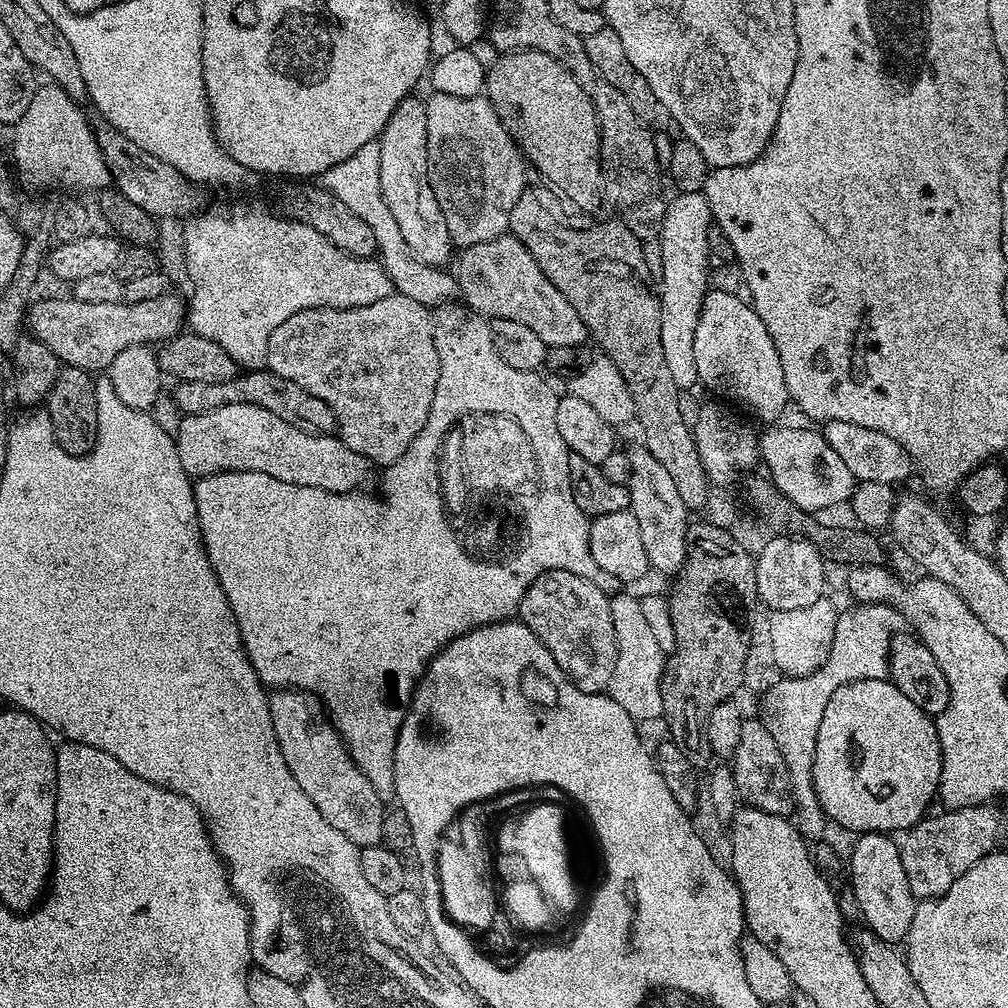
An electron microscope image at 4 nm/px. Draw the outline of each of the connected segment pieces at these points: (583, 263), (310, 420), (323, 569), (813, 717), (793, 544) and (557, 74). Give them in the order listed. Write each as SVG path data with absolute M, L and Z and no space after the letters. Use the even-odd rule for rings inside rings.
M525 194L518 198L518 202L514 202L514 210L510 210L510 222L508 223L508 232L518 238L518 242L522 242L522 246L526 246L526 250L530 250L530 254L534 258L534 262L538 262L538 266L542 270L542 274L546 274L546 278L550 278L550 282L554 282L554 286L558 286L558 290L562 290L562 294L566 294L566 302L570 302L570 306L574 306L574 310L578 310L578 318L582 318L582 322L586 326L589 337L600 347L599 351L603 355L608 356L610 361L614 362L614 366L618 368L622 379L626 382L626 387L630 390L630 397L633 399L633 410L635 412L635 423L640 423L640 432L644 435L642 440L643 447L650 450L650 454L654 454L654 458L658 458L658 462L662 462L662 467L670 474L670 479L674 481L674 487L678 490L678 495L682 497L682 502L690 510L696 508L703 509L708 503L710 495L710 485L708 482L708 475L706 470L702 470L702 458L698 458L698 446L694 446L694 438L692 437L692 430L689 421L684 420L684 412L680 409L680 396L682 390L674 384L673 375L670 372L670 365L666 362L666 355L663 353L663 340L661 335L662 318L660 317L660 297L648 285L650 282L650 275L646 268L646 261L643 257L643 243L639 240L633 232L625 226L624 221L619 218L613 220L604 220L601 224L592 224L589 228L567 228L564 224L559 224L550 213L544 209L544 204L536 196Z
M244 370L234 380L226 382L186 382L179 381L172 392L172 400L181 408L184 416L206 414L206 410L218 410L218 406L238 406L253 404L262 406L262 410L270 410L282 418L282 422L290 422L290 426L298 426L298 430L306 430L306 434L331 436L336 432L334 410L322 398L314 398L310 390L302 390L298 382L290 382L290 378L282 378L267 370Z
M457 304L442 305L440 309L435 309L432 317L434 346L438 350L440 363L434 403L430 406L430 418L426 418L426 426L422 426L422 430L418 430L418 438L414 438L414 442L406 446L406 454L402 454L398 462L389 464L383 469L384 500L371 496L368 490L327 492L314 486L298 486L282 482L278 478L270 478L270 474L265 472L219 472L201 476L195 481L192 489L204 549L210 558L214 574L230 602L230 610L240 627L244 652L254 666L260 683L265 686L276 684L272 686L277 689L303 688L305 692L316 693L323 700L331 723L340 733L352 761L360 767L362 774L366 774L368 781L376 788L376 793L386 802L391 801L396 795L394 750L404 721L406 705L412 699L412 691L416 689L416 684L424 675L428 663L454 638L486 624L497 624L499 620L513 619L520 611L520 603L526 590L543 572L566 570L570 574L578 574L578 578L593 580L598 590L612 594L609 600L616 658L614 674L610 674L610 682L606 689L607 695L611 696L614 702L618 702L618 706L622 706L622 710L626 710L626 714L630 714L637 722L659 721L664 714L662 674L666 654L660 650L660 645L653 637L643 615L640 598L636 594L634 596L628 593L631 591L621 590L620 580L614 578L614 574L606 574L606 570L602 570L598 562L594 562L594 556L590 554L588 538L590 520L582 510L578 510L578 502L574 502L570 486L570 453L566 442L562 442L561 432L558 431L558 392L543 380L540 372L514 370L514 366L506 366L506 362L498 358L498 350L494 350L489 321L467 307ZM504 432L508 435L504 444L492 444L487 448L488 440L500 440Z
M857 603L856 608L848 608L839 613L836 618L836 625L834 626L834 642L830 646L830 654L826 658L826 662L818 670L814 670L809 676L789 676L787 678L780 678L777 684L772 684L768 688L768 693L764 696L764 713L762 713L762 719L764 725L770 730L770 734L774 738L774 742L778 742L778 750L782 750L782 758L786 762L786 770L790 770L790 790L794 794L794 802L796 803L796 810L794 813L794 823L796 829L799 830L800 836L804 840L804 843L808 845L808 852L812 856L812 861L815 862L817 870L824 875L824 879L829 882L837 882L836 880L845 879L846 873L849 871L848 859L852 857L852 846L854 843L853 833L848 829L841 826L841 824L835 824L828 818L828 815L822 810L822 806L818 802L816 797L816 791L814 790L814 750L816 749L816 731L818 730L818 722L822 722L822 710L826 706L826 702L830 698L830 694L834 694L834 690L838 690L838 686L843 684L849 684L855 680L883 680L888 676L888 651L892 645L892 641L897 634L903 633L906 628L906 621L891 604L861 604Z
M781 536L776 543L769 544L762 557L756 561L756 595L761 605L765 604L772 612L782 610L802 610L825 595L825 559L819 550L808 540L798 537Z
M513 50L497 55L494 66L487 69L487 87L486 98L494 106L494 110L498 114L498 118L502 122L502 126L506 126L506 130L512 136L517 148L520 149L525 161L529 165L532 164L569 200L572 204L577 204L584 212L592 212L600 204L600 196L602 200L602 189L604 186L604 173L600 171L600 127L598 126L598 118L594 106L590 102L590 98L586 94L586 90L579 82L576 76L570 74L570 70L566 70L566 66L562 66L554 58L550 58L550 54L542 54L541 52L529 52L527 50Z

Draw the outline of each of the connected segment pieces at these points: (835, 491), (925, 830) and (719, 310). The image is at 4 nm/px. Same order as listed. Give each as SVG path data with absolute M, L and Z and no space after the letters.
M769 428L772 429L760 436L760 458L763 467L768 467L767 475L786 498L790 498L795 506L813 514L824 507L851 501L852 491L858 481L823 434L813 429Z
M991 803L977 804L971 808L954 808L940 810L937 816L925 815L913 828L907 829L899 841L902 854L902 870L906 870L906 882L910 882L910 890L917 901L931 900L941 896L970 866L977 864L984 856L989 856L997 847L996 839L1000 836L1000 816L992 809Z
M715 288L707 291L701 302L698 328L694 331L698 381L725 396L720 397L725 401L733 400L728 402L749 408L758 419L776 422L790 408L790 397L774 338L770 338L770 330L766 330L759 312L747 299L739 300L732 292Z

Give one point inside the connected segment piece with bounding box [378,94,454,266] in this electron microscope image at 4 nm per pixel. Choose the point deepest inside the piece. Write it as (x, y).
(405, 185)

